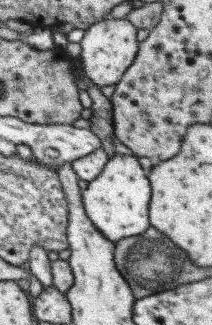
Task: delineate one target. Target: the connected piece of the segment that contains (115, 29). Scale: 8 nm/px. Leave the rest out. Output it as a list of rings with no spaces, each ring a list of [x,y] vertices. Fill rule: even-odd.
[[[124,17],[101,19],[84,30],[77,60],[91,84],[97,88],[117,84],[125,69],[133,62],[138,51],[136,28]]]

